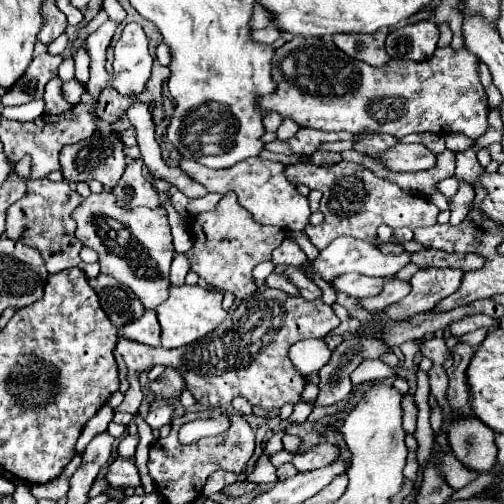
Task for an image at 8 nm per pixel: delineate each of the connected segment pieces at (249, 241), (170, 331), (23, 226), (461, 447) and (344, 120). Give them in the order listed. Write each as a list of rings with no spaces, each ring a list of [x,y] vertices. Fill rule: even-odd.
[[[228,193],[220,199],[216,211],[200,213],[194,217],[192,237],[194,247],[186,253],[190,259],[190,269],[218,289],[234,293],[238,301],[244,301],[248,295],[256,293],[256,285],[252,283],[254,265],[260,261],[270,261],[272,251],[284,241],[286,233],[280,227],[254,223],[248,211],[244,211],[236,201],[236,195]]]
[[[172,285],[168,299],[156,307],[158,323],[162,327],[162,347],[176,349],[188,345],[208,331],[214,331],[220,321],[224,321],[226,311],[222,309],[222,293],[212,293],[202,289],[200,285]]]
[[[28,179],[26,181],[26,195],[18,199],[10,209],[6,217],[6,237],[22,241],[28,247],[34,247],[40,251],[46,269],[50,273],[58,273],[70,267],[78,267],[80,263],[80,249],[82,243],[76,239],[74,229],[76,223],[72,223],[70,213],[76,209],[76,205],[82,201],[82,197],[70,187],[68,181],[52,183],[50,179]]]
[[[468,417],[464,423],[456,423],[452,427],[452,435],[448,435],[452,443],[452,453],[468,467],[478,473],[488,473],[496,463],[496,443],[494,431],[484,427],[484,423],[476,423],[476,419]]]
[[[328,35],[316,39],[294,37],[286,41],[272,57],[272,79],[276,89],[270,95],[262,95],[256,105],[264,111],[276,111],[282,119],[292,119],[300,127],[322,131],[380,131],[380,119],[390,129],[390,135],[402,137],[408,133],[462,133],[470,139],[478,139],[488,129],[488,105],[484,87],[478,79],[478,59],[466,49],[454,51],[452,47],[438,49],[428,61],[390,61],[380,69],[350,59],[344,55]]]

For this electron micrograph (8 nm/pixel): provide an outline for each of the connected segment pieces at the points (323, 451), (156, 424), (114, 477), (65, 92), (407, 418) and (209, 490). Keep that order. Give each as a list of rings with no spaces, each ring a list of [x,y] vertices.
[[[320,443],[314,449],[292,457],[292,463],[298,469],[298,473],[306,473],[306,471],[314,471],[314,469],[330,465],[332,461],[338,459],[338,455],[340,455],[340,449],[336,445]]]
[[[174,403],[162,405],[162,407],[156,407],[154,411],[148,413],[146,423],[148,423],[152,429],[160,429],[160,427],[164,427],[164,425],[168,425],[168,423],[172,421],[172,415],[174,415]]]
[[[118,457],[114,463],[110,463],[108,473],[104,477],[110,485],[124,485],[124,487],[140,487],[140,475],[134,463],[134,457]]]
[[[66,81],[64,85],[62,85],[62,97],[68,101],[68,103],[72,103],[72,105],[76,105],[76,103],[80,103],[80,95],[82,95],[82,85],[78,83],[78,81]]]
[[[404,395],[404,431],[414,435],[416,431],[416,415],[418,415],[418,409],[414,405],[414,399],[410,395]]]
[[[214,471],[214,473],[208,477],[206,487],[204,487],[202,493],[204,493],[206,497],[212,497],[214,493],[222,491],[224,487],[228,487],[228,485],[232,485],[232,483],[236,483],[236,481],[240,481],[240,477],[238,477],[236,473],[230,473],[230,471]]]

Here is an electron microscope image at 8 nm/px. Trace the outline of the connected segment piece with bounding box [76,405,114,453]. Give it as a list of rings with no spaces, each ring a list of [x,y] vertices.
[[[104,405],[86,425],[84,425],[84,429],[82,429],[82,435],[80,435],[80,439],[78,439],[78,443],[76,443],[76,453],[82,453],[84,451],[84,447],[98,435],[98,433],[102,433],[102,431],[106,431],[106,427],[108,427],[108,423],[110,423],[110,419],[112,419],[112,415],[114,415],[114,411],[112,411],[112,407],[110,405]]]

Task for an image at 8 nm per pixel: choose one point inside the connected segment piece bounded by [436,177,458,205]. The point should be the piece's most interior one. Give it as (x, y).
(448, 187)

